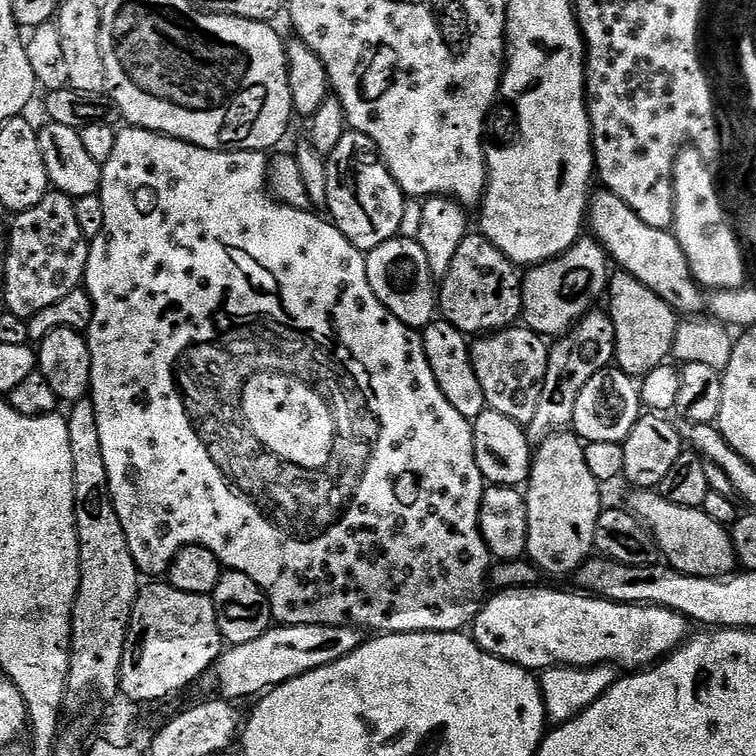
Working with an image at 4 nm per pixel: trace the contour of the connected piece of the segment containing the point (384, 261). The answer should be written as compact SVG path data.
M397 238L390 242L382 242L373 252L367 253L364 257L366 262L366 278L370 278L370 286L394 314L406 327L413 330L422 330L427 324L432 323L438 316L438 280L434 275L434 270L422 250L420 241L405 240Z

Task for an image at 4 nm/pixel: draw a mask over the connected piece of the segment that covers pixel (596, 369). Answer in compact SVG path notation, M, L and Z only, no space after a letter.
M590 310L585 316L581 316L563 336L549 347L546 378L538 402L538 410L534 418L526 425L529 439L539 442L546 439L551 432L567 429L572 422L578 394L582 394L582 386L586 386L586 382L590 382L594 374L598 374L615 361L614 322L607 311L596 311Z

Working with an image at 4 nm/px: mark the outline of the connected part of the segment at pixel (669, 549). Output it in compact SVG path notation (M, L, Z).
M636 490L631 493L632 504L630 511L635 514L651 532L660 548L660 555L671 567L677 568L691 576L718 576L721 577L735 569L738 561L736 551L732 549L732 537L729 529L722 527L714 518L704 513L703 508L687 508L670 502L665 496L660 495L656 490Z

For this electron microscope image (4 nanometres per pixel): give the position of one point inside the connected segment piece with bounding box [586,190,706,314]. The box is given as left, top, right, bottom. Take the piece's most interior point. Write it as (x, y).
(653, 255)

